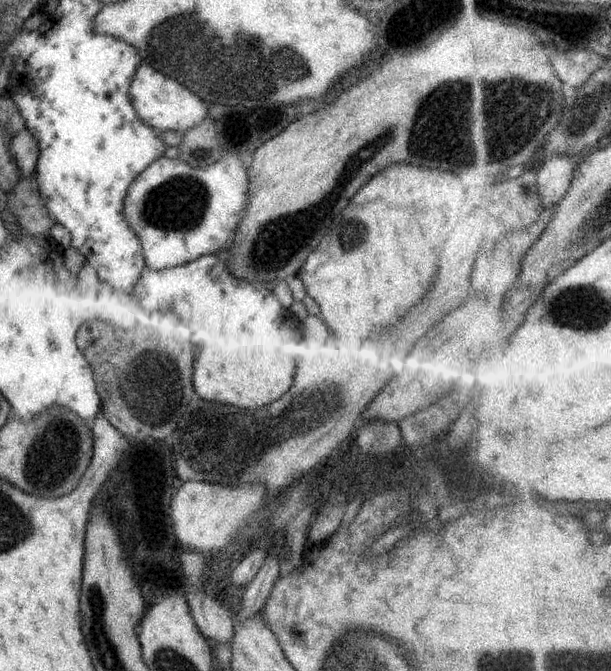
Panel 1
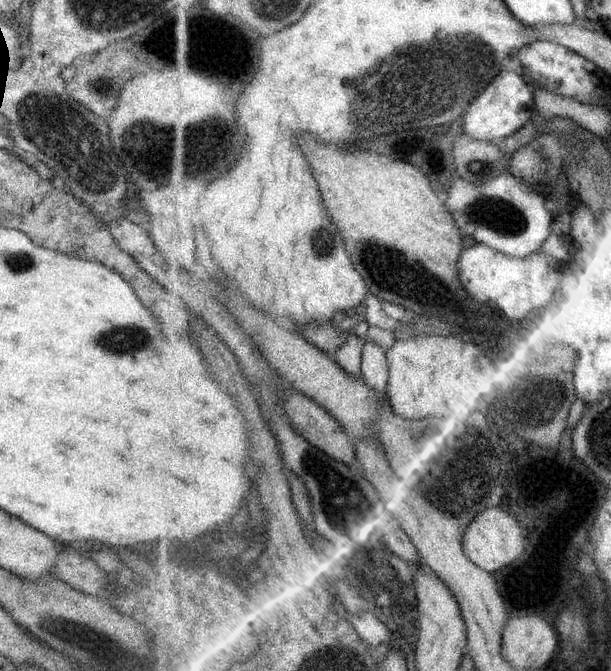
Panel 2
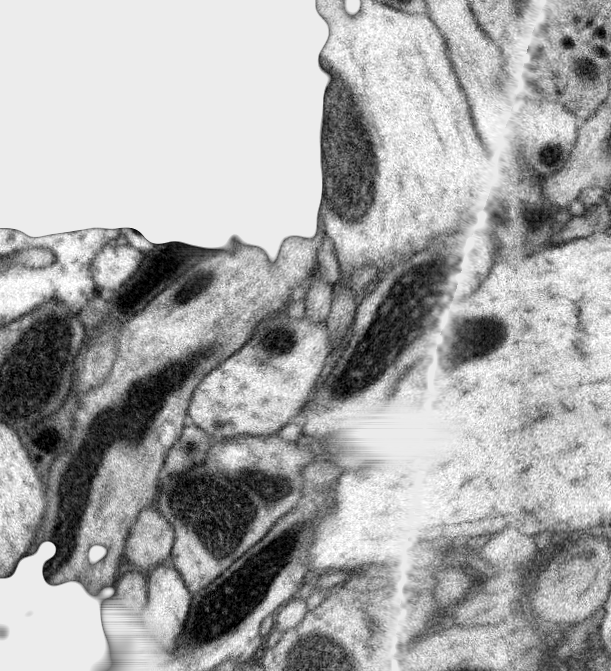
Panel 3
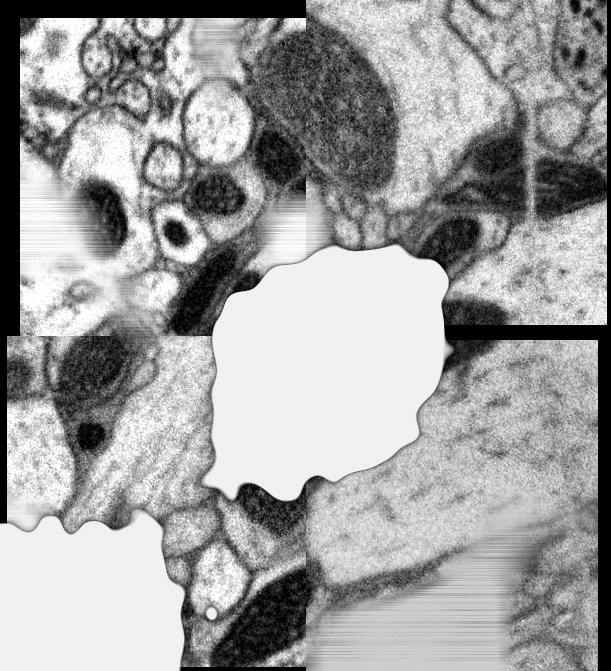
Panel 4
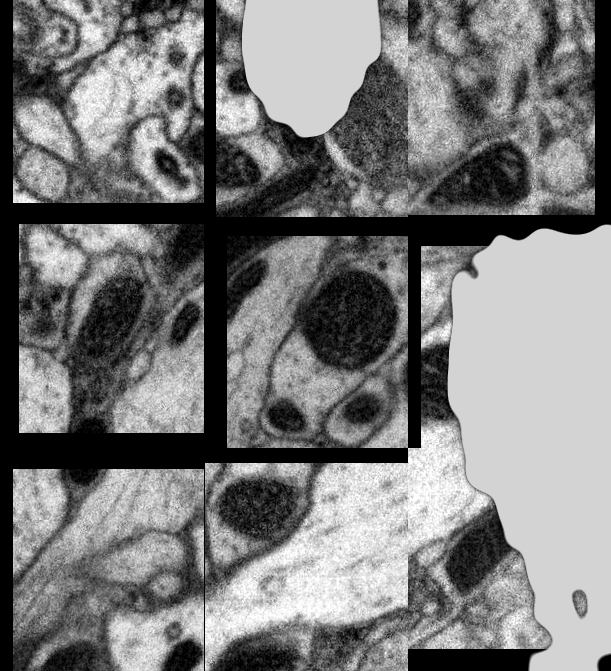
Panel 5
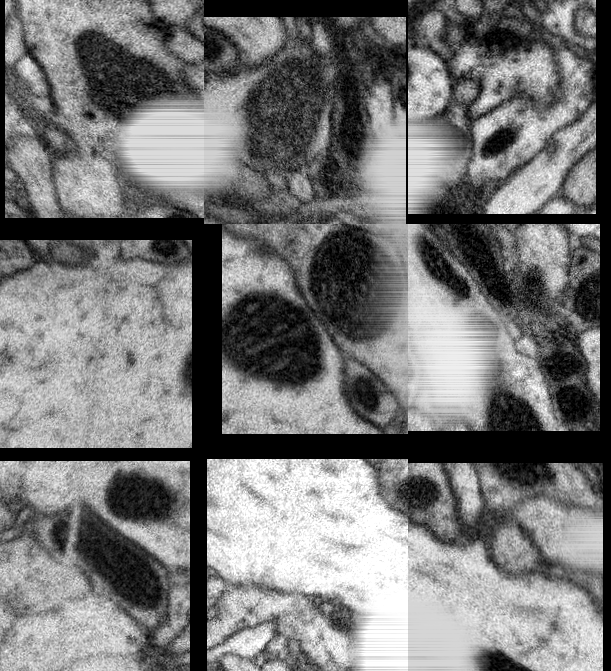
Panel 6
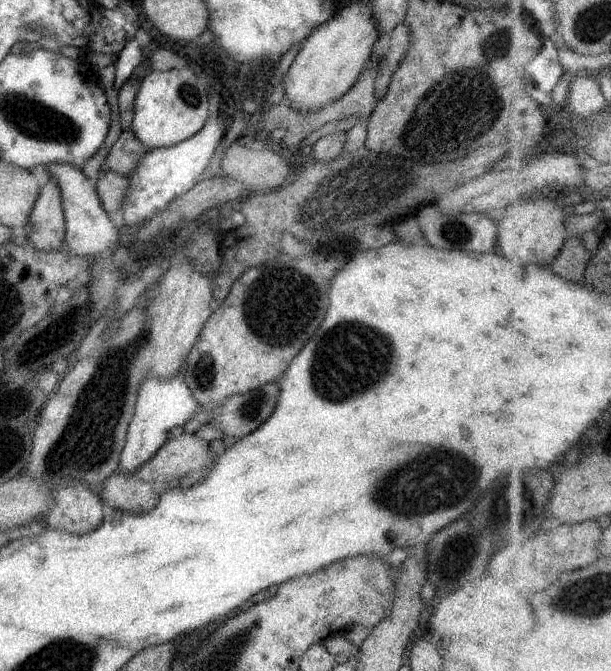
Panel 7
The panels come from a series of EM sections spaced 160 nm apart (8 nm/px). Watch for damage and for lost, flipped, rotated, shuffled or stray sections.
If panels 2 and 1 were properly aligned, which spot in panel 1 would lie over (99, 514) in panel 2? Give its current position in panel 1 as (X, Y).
(593, 489)

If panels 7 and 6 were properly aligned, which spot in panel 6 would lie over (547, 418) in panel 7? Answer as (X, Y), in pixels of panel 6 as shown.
(55, 438)

